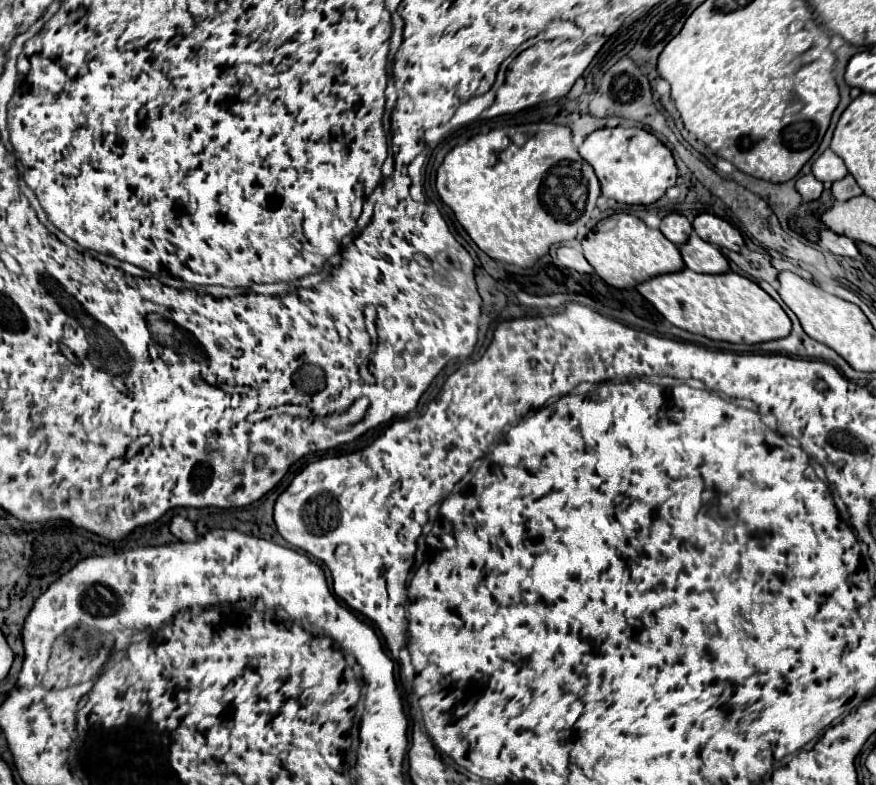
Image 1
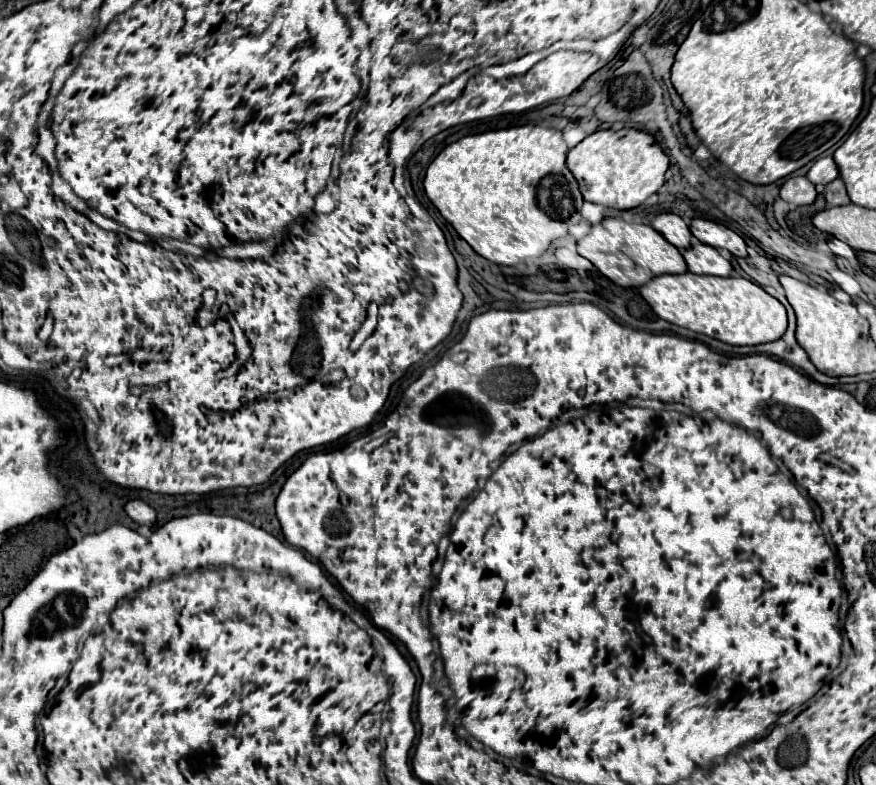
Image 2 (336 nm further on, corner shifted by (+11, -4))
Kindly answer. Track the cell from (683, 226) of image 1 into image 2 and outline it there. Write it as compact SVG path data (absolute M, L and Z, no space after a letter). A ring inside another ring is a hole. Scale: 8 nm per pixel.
M672 212L658 214L658 216L654 218L652 226L654 226L670 244L674 244L678 250L684 250L684 248L690 246L692 234L690 234L690 228L686 226L686 222L684 222L680 216L676 216L676 214L672 214Z

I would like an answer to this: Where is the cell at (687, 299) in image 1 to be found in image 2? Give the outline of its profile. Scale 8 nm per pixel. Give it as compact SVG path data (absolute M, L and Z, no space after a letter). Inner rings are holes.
M690 272L684 274L664 274L654 276L648 284L640 288L644 300L656 310L660 318L676 326L688 328L692 332L706 334L710 338L722 340L732 346L750 346L778 340L788 322L786 308L758 284L742 276L696 276Z

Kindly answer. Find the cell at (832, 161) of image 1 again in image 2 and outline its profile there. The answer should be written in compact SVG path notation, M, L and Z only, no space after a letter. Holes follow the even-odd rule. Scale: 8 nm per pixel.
M822 156L814 162L814 166L808 170L808 180L814 184L830 184L832 180L836 180L838 174L838 166L834 162L832 156Z

